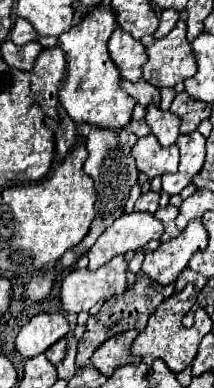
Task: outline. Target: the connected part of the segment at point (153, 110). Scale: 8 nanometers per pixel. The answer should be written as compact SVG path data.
M149 106L145 122L151 126L151 130L161 146L175 144L175 140L179 136L179 126L181 126L179 116L171 114L171 112L163 112L157 106Z

